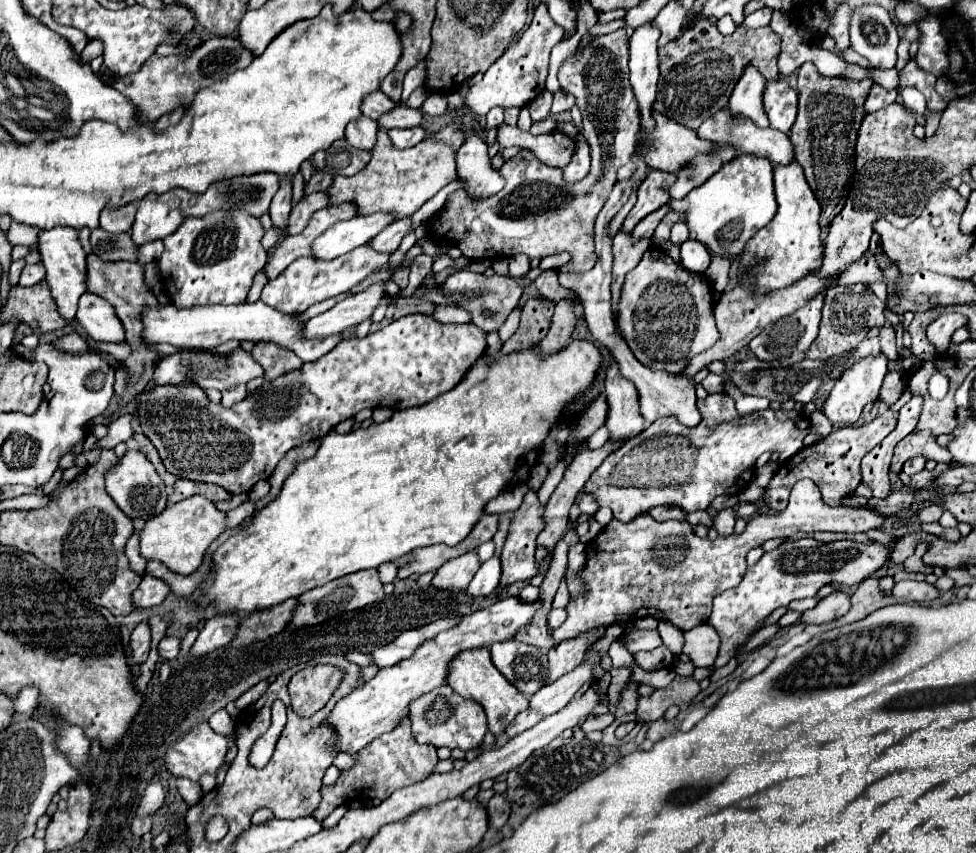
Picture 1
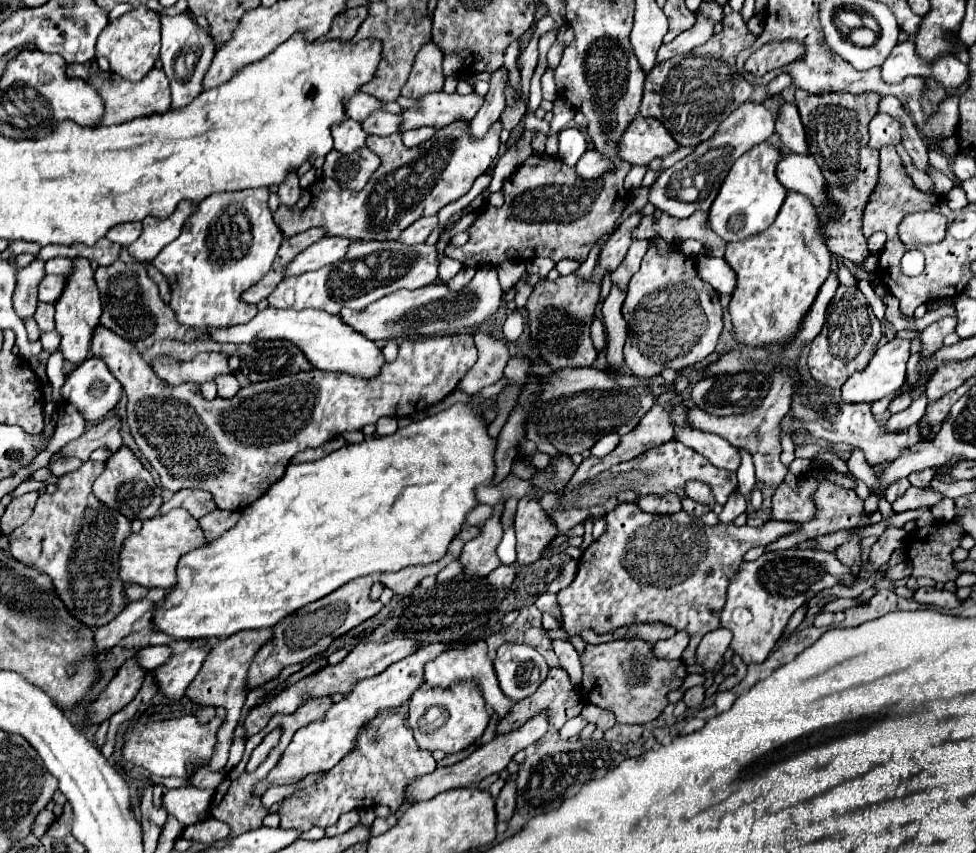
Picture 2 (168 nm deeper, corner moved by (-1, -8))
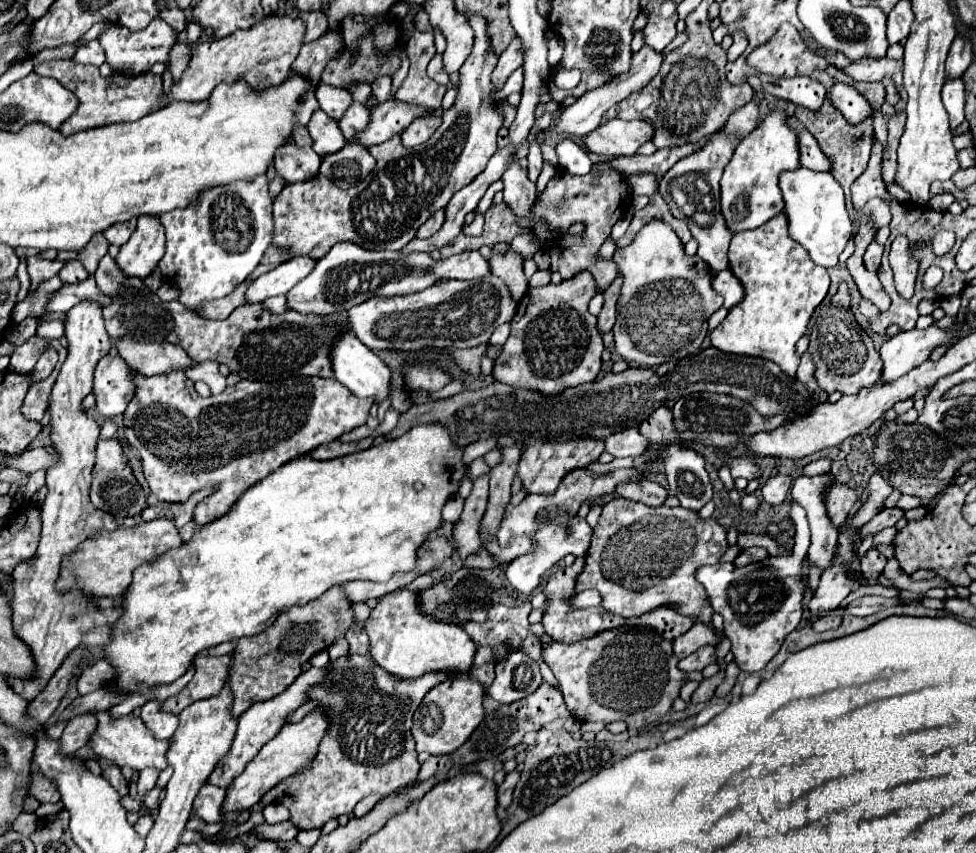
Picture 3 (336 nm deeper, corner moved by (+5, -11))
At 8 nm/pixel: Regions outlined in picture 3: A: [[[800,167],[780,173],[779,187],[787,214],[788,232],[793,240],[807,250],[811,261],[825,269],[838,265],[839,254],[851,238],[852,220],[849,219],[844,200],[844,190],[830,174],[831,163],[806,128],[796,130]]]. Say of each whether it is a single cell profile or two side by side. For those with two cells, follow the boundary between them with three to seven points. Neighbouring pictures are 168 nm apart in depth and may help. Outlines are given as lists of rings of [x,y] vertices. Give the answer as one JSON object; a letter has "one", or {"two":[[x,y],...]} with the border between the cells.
{"A":{"two":[[800,167],[804,166],[811,169],[829,171]]}}

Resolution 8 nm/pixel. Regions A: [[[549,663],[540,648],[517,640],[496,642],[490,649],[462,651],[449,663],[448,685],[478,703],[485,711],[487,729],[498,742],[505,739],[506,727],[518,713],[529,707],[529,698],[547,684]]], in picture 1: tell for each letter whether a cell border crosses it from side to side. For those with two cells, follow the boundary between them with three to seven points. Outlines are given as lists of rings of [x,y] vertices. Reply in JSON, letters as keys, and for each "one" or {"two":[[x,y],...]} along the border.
{"A":{"two":[[489,649],[493,665],[528,698]]}}

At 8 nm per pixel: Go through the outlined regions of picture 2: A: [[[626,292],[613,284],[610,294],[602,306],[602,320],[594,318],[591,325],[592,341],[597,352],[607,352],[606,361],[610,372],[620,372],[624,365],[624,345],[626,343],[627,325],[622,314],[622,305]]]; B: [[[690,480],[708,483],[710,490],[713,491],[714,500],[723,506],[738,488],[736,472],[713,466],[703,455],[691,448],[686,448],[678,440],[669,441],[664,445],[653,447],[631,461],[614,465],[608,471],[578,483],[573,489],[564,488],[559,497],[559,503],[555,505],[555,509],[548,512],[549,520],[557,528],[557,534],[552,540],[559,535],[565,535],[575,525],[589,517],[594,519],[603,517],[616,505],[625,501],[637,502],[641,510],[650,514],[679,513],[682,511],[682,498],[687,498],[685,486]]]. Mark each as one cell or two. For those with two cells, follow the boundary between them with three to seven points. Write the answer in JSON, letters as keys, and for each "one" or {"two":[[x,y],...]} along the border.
{"A":{"two":[[602,320],[606,336],[605,349]]},"B":{"two":[[681,498],[669,491],[664,494],[648,493],[641,496],[637,501]]}}

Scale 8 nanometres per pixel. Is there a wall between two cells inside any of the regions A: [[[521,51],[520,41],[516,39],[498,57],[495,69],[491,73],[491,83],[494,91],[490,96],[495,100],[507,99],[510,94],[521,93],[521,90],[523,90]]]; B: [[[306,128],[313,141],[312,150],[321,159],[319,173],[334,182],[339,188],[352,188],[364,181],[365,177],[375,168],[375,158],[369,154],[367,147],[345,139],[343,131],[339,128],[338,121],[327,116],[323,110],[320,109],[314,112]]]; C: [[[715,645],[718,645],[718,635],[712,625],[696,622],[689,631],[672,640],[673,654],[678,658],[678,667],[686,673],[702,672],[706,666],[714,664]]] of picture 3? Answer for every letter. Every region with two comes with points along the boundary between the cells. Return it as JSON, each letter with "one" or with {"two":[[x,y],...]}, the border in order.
{"A":{"two":[[520,67],[508,76],[500,89],[494,91]]},"B":{"two":[[349,142],[335,151],[321,159]]},"C":{"two":[[714,645],[701,645],[678,660]]}}

